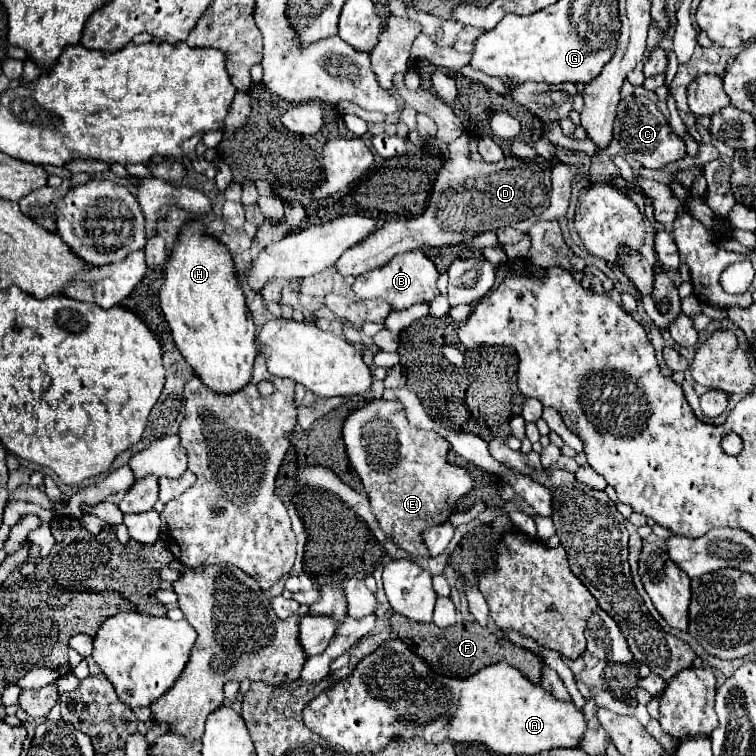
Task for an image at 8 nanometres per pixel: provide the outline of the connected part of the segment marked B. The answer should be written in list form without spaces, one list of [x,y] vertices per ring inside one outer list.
[[[416,248],[412,252],[394,256],[386,266],[372,270],[370,274],[360,274],[352,288],[358,298],[382,298],[392,306],[392,310],[406,310],[422,300],[432,302],[440,294],[440,290],[436,286],[438,276],[440,276],[440,272],[436,270],[434,262],[422,250]]]

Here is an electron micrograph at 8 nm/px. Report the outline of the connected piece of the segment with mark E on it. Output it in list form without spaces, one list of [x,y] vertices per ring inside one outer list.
[[[378,400],[352,412],[344,422],[344,444],[382,530],[412,556],[428,558],[420,532],[446,522],[456,502],[472,490],[470,472],[464,466],[450,464],[446,458],[452,444],[436,432],[410,426],[400,400]]]

